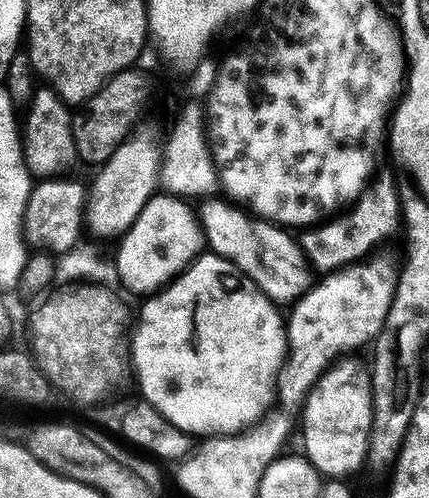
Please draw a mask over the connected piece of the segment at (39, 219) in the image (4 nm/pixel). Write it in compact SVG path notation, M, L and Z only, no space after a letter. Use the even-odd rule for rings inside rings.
M57 176L40 180L33 185L28 197L28 212L26 215L26 241L29 247L39 248L44 252L62 255L71 246L81 241L86 230L86 207L88 190L80 182L68 178L72 176Z

